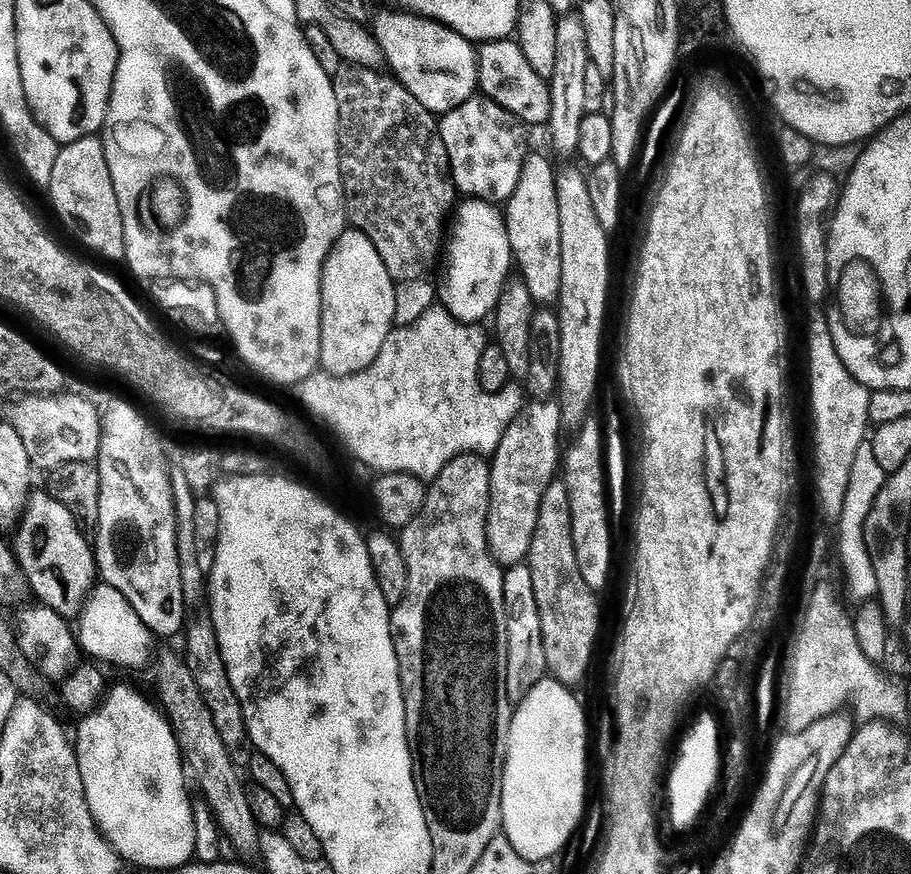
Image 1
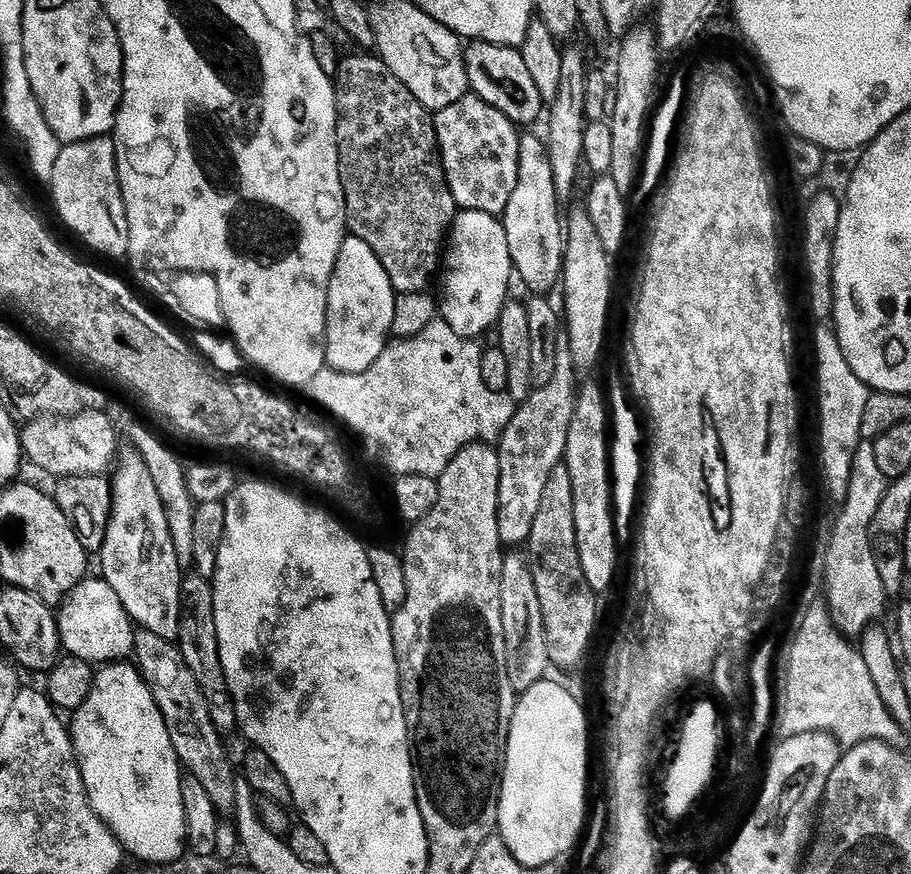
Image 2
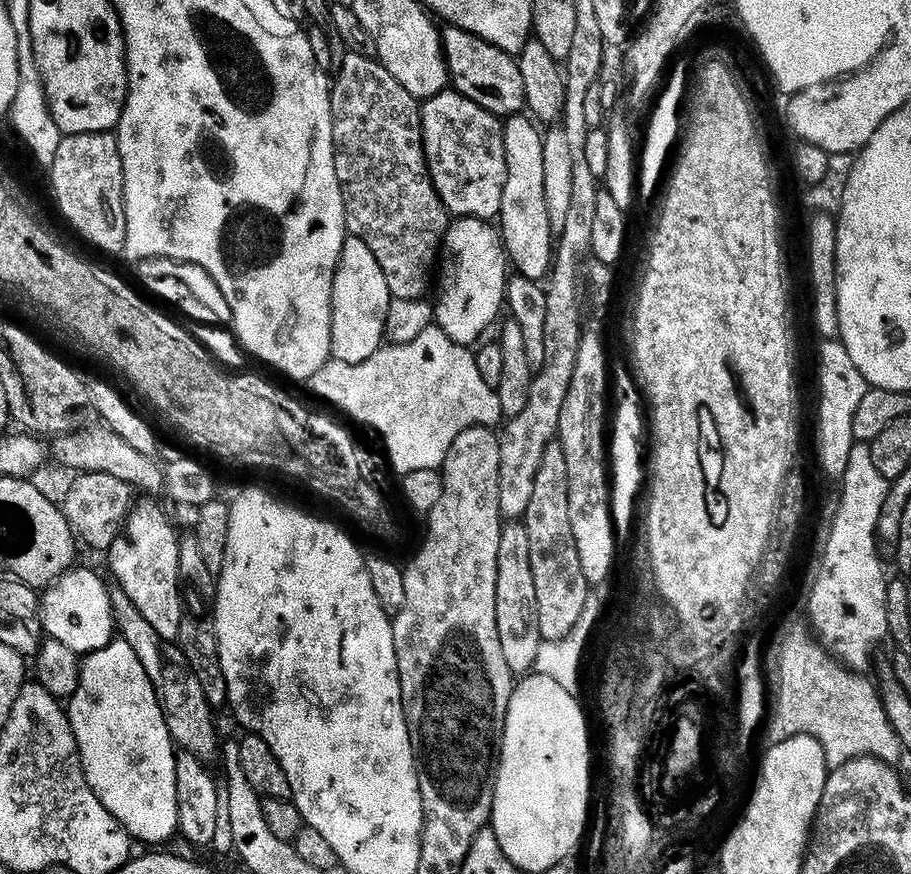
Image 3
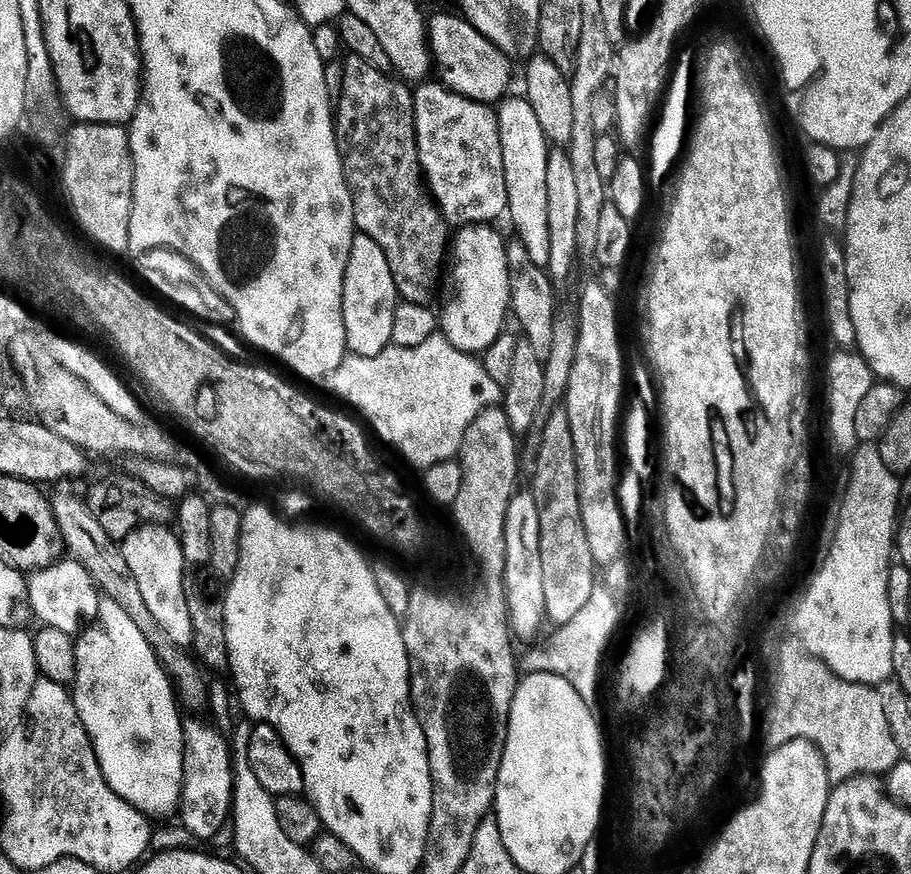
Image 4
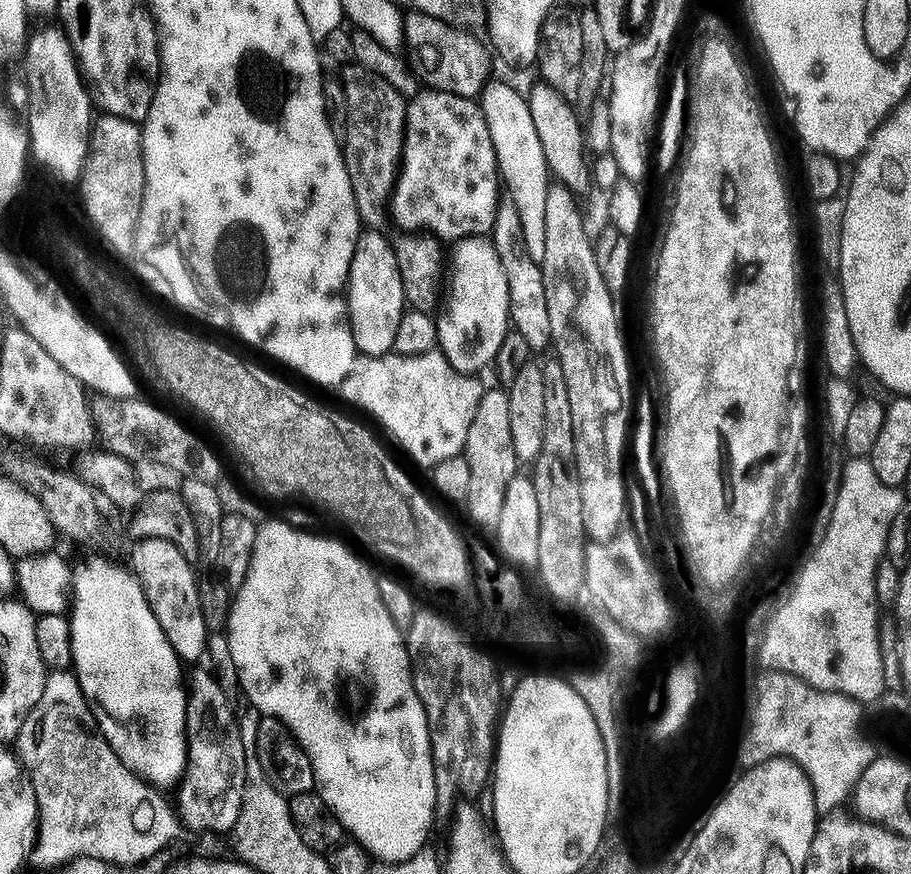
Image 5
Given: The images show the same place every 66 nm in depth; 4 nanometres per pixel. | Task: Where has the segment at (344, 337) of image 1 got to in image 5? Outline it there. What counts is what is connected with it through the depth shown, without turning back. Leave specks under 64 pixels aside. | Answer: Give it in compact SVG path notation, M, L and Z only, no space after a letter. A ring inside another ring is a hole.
M368 230L361 235L348 275L347 298L348 321L352 323L357 349L368 358L389 355L406 311L406 301L393 241L388 241L380 230Z

